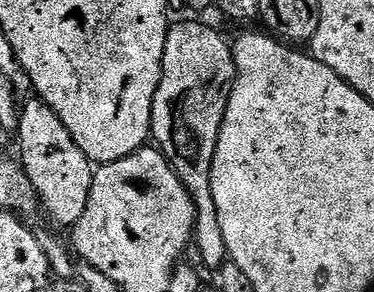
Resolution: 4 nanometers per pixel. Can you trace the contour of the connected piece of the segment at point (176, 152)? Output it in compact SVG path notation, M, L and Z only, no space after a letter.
M183 20L180 24L172 23L168 27L163 77L153 98L151 136L183 179L183 185L195 202L193 248L199 251L204 269L222 269L229 260L225 234L221 234L221 222L213 202L211 171L231 87L235 85L235 74L232 41L227 41L217 29L199 20Z

